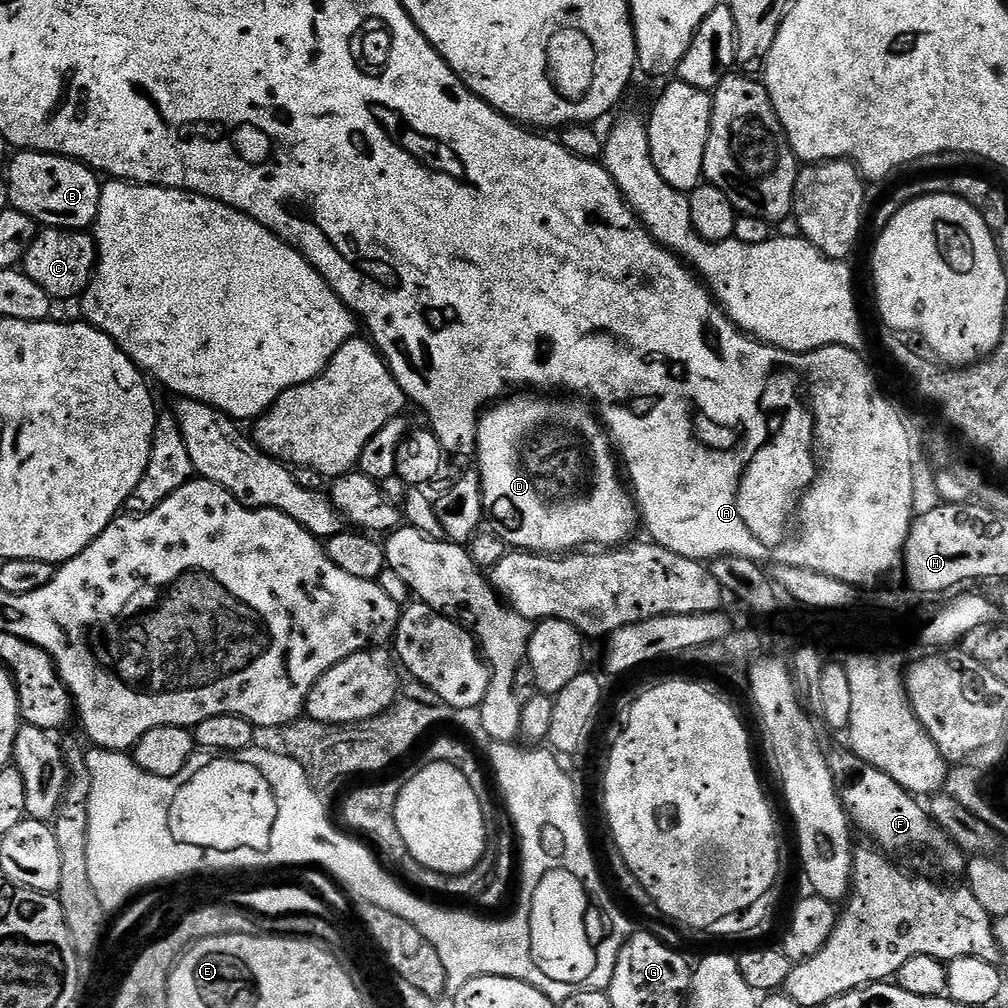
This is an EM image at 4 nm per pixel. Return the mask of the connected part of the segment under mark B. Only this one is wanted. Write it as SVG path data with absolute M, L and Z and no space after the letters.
M20 150L9 159L6 175L8 175L6 183L9 205L36 221L37 225L44 228L74 228L77 230L88 230L95 225L100 205L102 180L87 164L71 160L69 156L55 156L53 152Z

